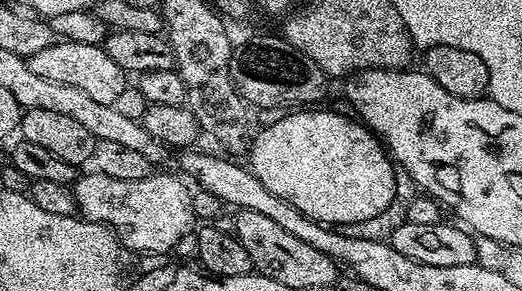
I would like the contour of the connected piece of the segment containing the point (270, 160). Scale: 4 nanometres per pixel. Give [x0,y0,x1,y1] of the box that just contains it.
[248,109,396,225]

